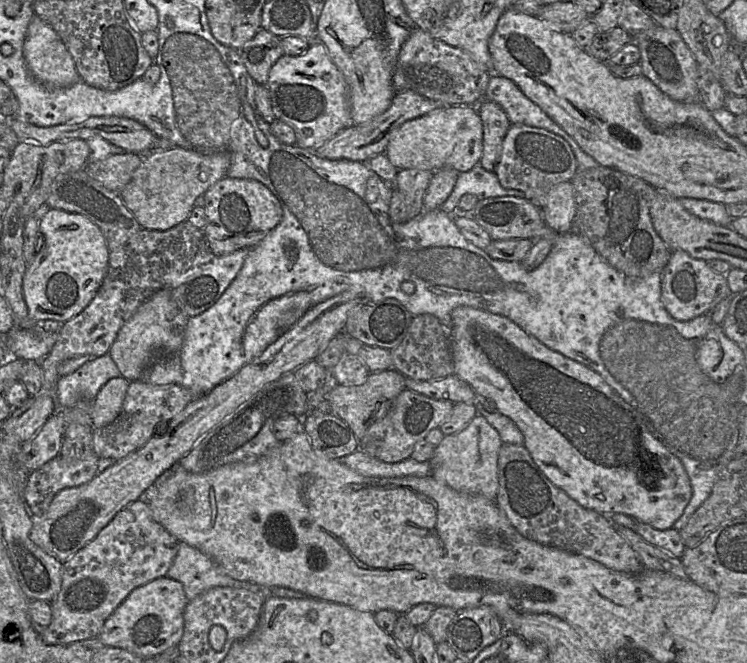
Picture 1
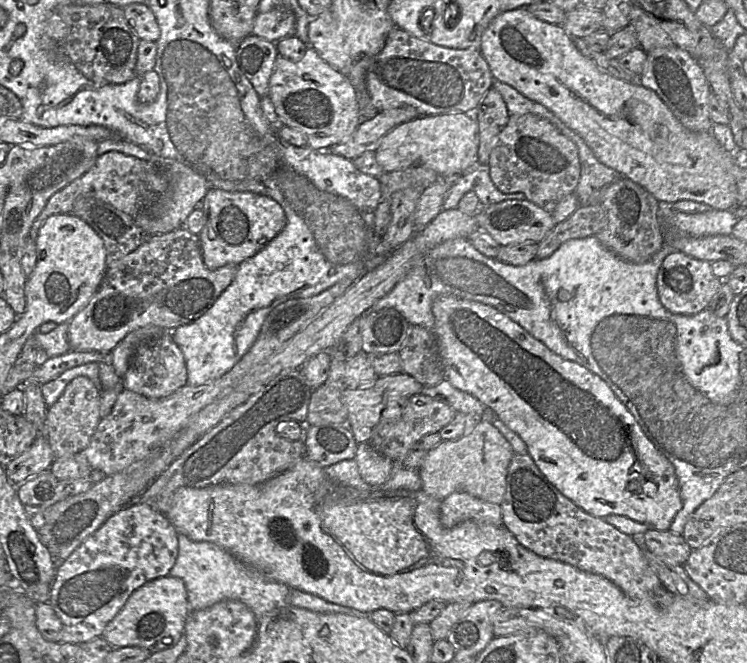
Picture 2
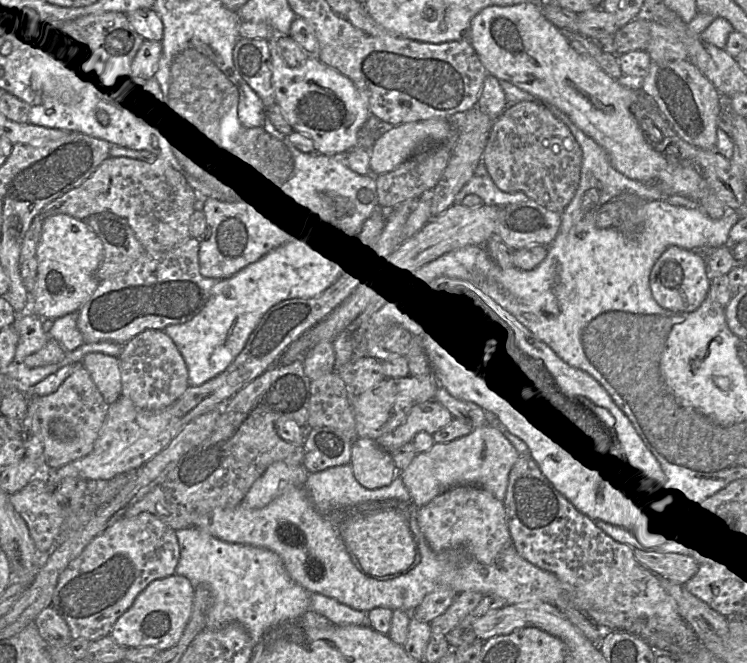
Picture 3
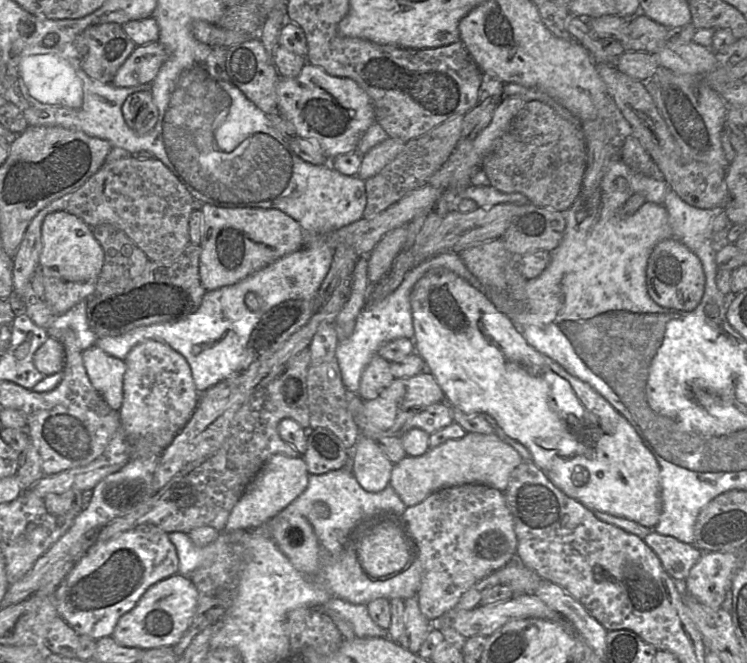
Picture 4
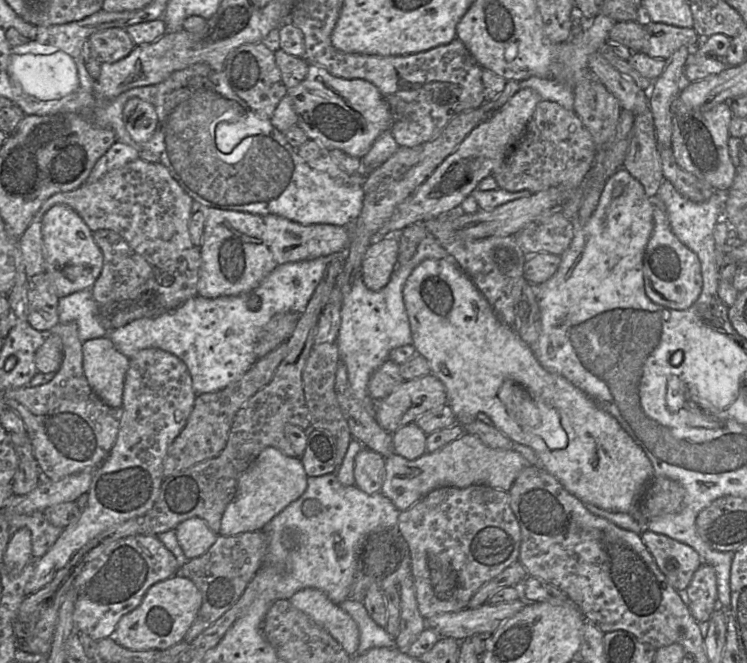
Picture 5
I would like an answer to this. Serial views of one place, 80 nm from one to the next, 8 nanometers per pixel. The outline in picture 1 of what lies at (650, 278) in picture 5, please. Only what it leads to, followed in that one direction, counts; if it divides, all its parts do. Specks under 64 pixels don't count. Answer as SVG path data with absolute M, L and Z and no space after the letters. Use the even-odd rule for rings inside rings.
M672 250L662 271L661 300L673 318L679 321L694 319L731 296L726 275L713 271L705 260L693 258L683 250Z

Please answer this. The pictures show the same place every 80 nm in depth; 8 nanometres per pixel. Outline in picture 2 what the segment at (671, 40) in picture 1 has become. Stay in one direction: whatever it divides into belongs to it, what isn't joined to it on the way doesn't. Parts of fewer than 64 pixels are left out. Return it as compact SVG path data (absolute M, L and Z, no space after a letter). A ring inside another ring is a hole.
M672 45L647 52L641 75L636 80L657 93L674 116L692 131L708 131L713 127L709 115L709 99L713 93L698 62L684 49Z

